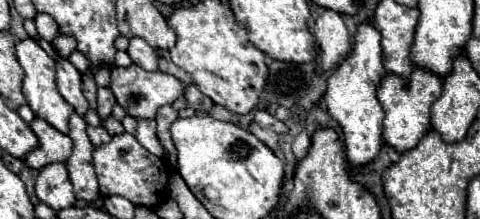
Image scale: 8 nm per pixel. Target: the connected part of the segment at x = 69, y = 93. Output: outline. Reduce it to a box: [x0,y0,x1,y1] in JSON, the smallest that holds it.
[56,58,88,116]

